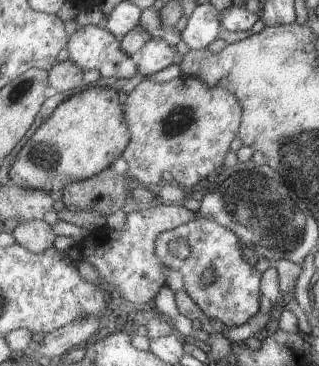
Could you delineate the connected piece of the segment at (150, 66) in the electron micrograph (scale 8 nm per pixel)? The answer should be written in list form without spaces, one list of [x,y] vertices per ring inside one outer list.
[[[155,34],[153,40],[149,40],[141,50],[139,50],[139,60],[137,60],[137,72],[145,78],[153,76],[155,72],[173,66],[173,52],[175,48],[167,44],[163,34]]]

